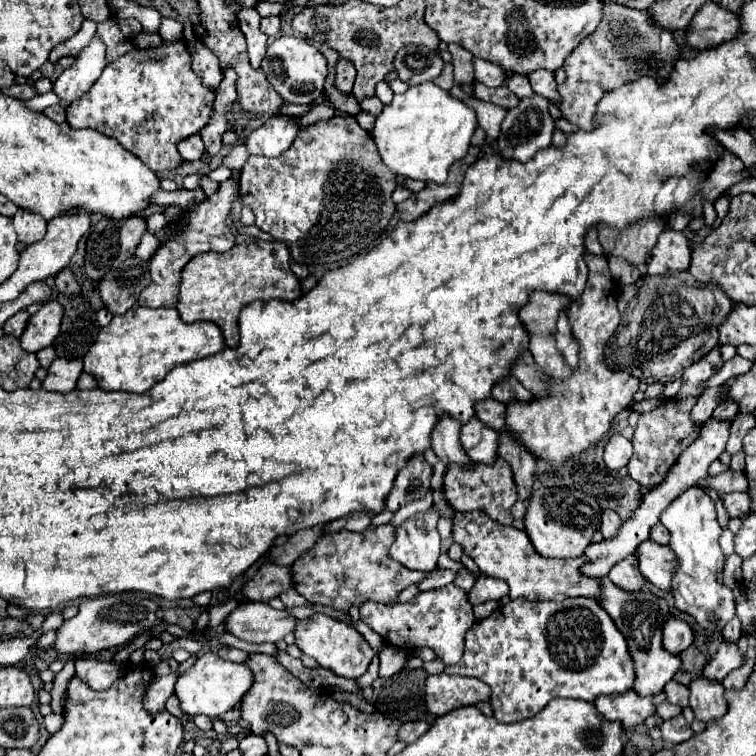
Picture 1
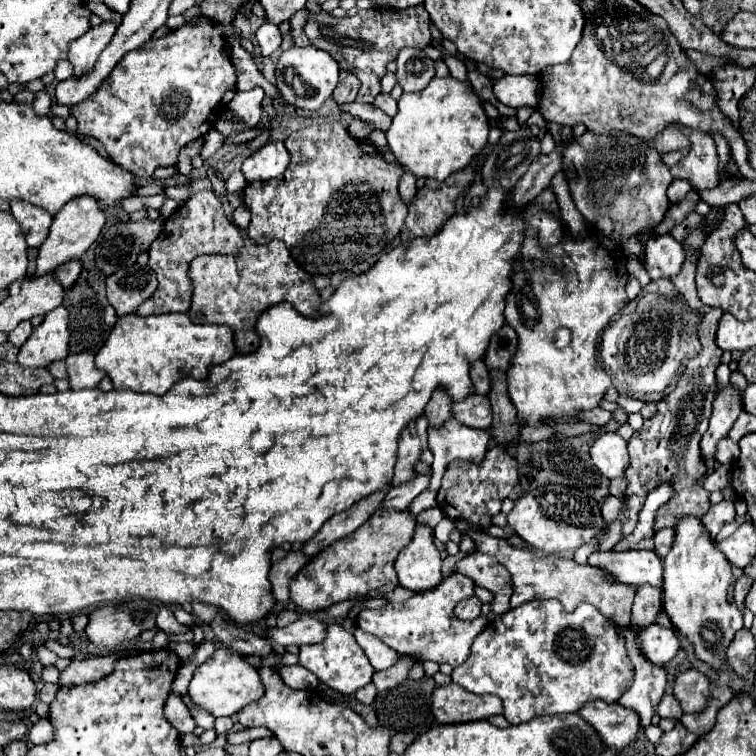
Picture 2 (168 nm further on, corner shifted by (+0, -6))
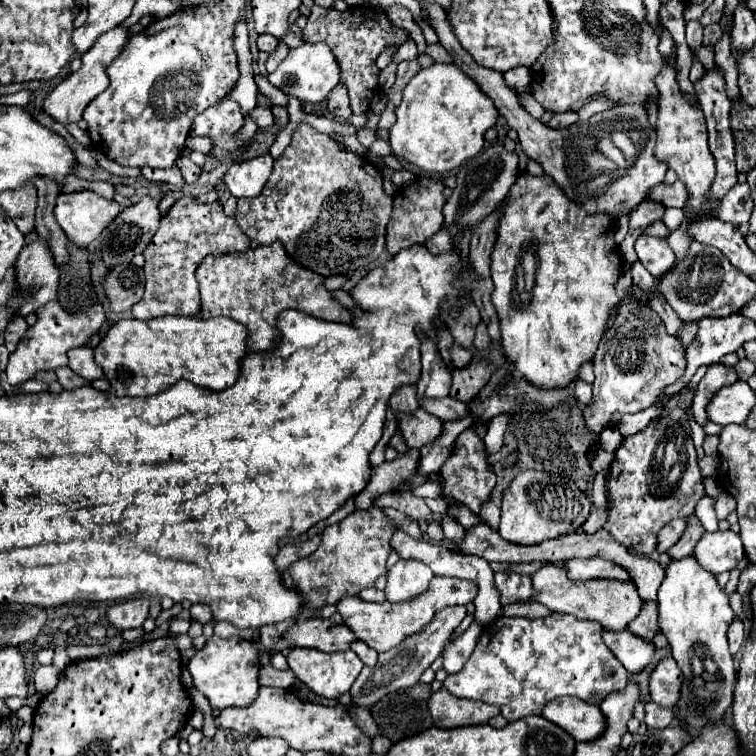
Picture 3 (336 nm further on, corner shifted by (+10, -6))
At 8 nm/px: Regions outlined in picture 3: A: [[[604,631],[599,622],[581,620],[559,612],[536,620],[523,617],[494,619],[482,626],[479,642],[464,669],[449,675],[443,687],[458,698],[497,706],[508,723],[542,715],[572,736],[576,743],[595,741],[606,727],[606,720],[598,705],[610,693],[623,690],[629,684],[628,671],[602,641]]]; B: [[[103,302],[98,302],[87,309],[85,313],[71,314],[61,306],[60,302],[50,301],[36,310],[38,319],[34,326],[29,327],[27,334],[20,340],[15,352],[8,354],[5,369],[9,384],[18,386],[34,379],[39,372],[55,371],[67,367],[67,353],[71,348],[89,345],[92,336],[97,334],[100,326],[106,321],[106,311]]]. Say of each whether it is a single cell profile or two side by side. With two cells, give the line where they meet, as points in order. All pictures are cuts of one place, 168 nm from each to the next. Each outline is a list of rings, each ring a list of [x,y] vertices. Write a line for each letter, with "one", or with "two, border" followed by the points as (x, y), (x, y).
A: two, border (597, 705), (574, 696), (560, 696), (547, 701), (540, 711), (541, 714)
B: one

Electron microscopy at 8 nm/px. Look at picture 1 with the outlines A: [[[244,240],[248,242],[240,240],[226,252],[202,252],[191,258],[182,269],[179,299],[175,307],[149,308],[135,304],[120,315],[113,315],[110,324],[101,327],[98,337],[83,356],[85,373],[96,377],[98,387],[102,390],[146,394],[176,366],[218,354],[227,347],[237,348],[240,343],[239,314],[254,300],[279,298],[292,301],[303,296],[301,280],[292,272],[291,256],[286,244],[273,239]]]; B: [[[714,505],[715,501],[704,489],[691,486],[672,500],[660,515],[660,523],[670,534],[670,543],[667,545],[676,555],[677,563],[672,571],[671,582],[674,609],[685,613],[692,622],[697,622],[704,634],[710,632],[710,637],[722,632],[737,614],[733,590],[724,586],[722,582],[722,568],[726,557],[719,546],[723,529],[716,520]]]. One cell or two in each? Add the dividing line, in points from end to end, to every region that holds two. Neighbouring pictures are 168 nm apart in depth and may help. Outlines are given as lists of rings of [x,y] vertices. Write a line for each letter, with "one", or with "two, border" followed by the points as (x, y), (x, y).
A: two, border (175, 307), (184, 321), (207, 320), (213, 322), (221, 331), (226, 347)
B: one

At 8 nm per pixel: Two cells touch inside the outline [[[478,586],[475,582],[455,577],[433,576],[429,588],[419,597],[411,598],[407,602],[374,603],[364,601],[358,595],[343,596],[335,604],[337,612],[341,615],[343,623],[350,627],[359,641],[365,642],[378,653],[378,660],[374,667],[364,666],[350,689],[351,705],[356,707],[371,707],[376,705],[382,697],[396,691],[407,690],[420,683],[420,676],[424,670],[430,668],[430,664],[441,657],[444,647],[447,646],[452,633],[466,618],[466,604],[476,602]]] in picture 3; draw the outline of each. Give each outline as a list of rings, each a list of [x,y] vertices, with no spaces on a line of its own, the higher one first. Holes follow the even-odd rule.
[[[433,576],[428,590],[424,594],[420,594],[419,597],[411,598],[411,601],[374,603],[364,601],[358,595],[349,595],[343,596],[335,606],[343,623],[350,627],[359,641],[365,642],[375,652],[381,653],[399,646],[405,638],[412,636],[412,633],[419,632],[419,629],[424,628],[429,621],[432,621],[439,610],[476,602],[477,592],[477,584],[470,582],[470,580]]]
[[[465,605],[446,607],[436,612],[436,615],[419,632],[412,633],[412,636],[388,650],[378,653],[378,660],[374,667],[364,666],[356,678],[352,689],[350,689],[351,705],[356,707],[371,707],[376,705],[382,697],[396,691],[407,690],[420,683],[420,676],[424,670],[430,668],[430,664],[438,657],[441,657],[444,647],[447,646],[452,633],[460,626],[462,620],[466,618],[467,611]]]

